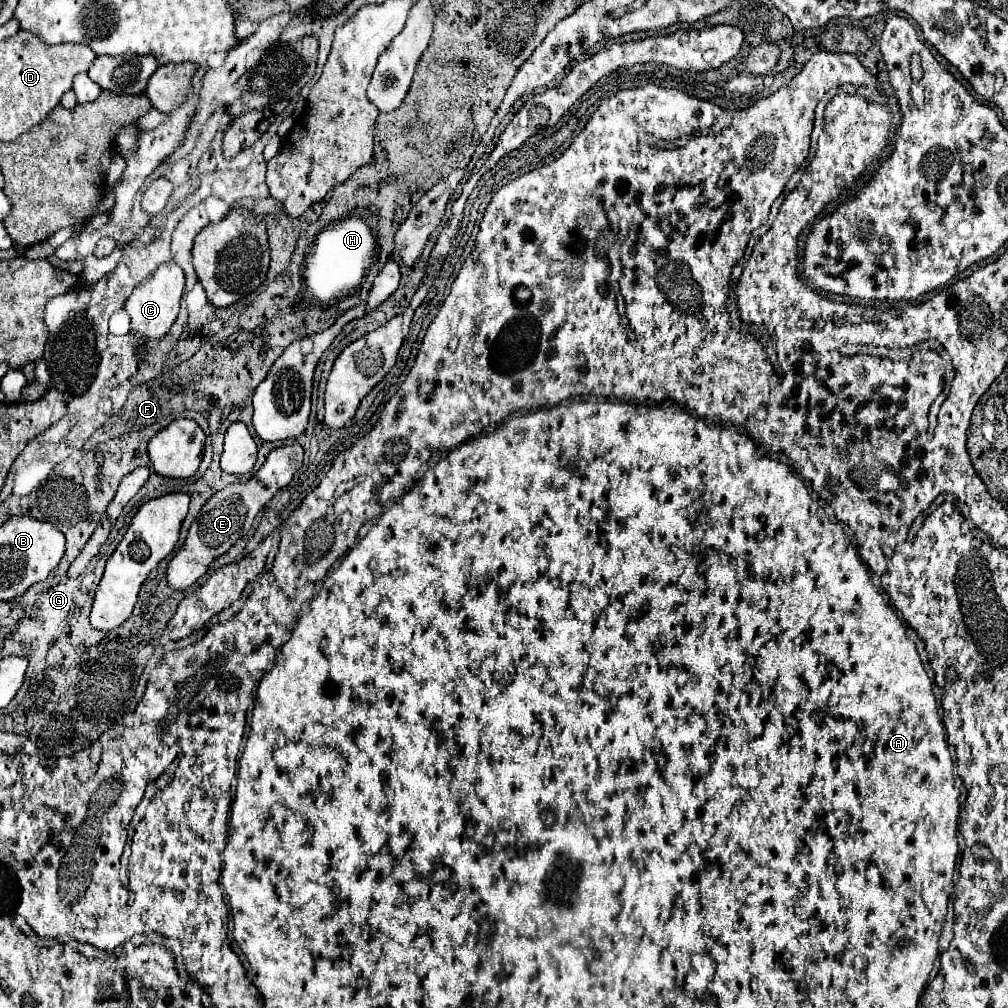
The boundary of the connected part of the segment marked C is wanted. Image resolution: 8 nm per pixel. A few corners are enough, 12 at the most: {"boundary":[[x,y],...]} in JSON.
{"boundary":[[160,265],[124,305],[130,333],[162,339],[178,315],[184,273]]}

